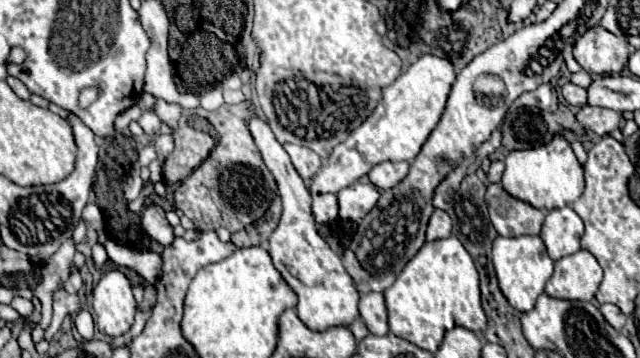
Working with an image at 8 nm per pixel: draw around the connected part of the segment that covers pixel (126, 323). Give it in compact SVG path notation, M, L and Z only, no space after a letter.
M107 271L101 275L97 287L93 287L93 311L97 315L97 329L109 337L119 337L129 331L135 317L135 299L127 277L121 271Z

